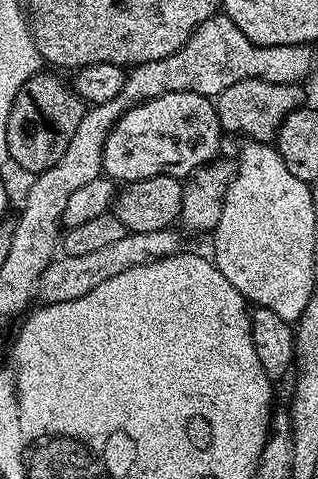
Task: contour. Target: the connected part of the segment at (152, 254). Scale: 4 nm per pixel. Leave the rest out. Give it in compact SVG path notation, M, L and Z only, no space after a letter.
M173 227L163 231L139 231L138 233L126 231L123 239L102 247L99 251L87 255L58 256L43 271L39 286L40 292L42 294L45 292L46 302L79 299L87 295L87 291L95 291L95 287L99 287L99 283L103 283L103 279L111 275L119 275L131 267L146 265L182 252L183 245L181 245L181 237L176 233L177 231Z

